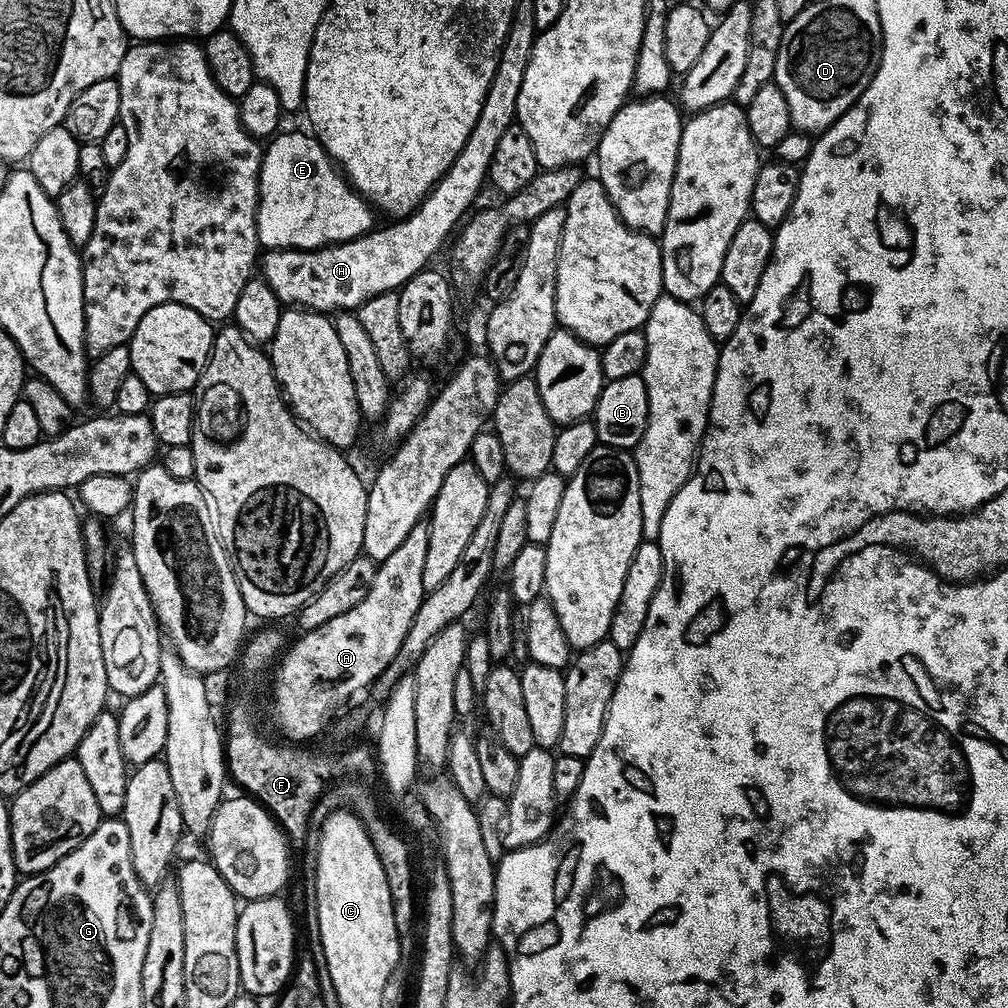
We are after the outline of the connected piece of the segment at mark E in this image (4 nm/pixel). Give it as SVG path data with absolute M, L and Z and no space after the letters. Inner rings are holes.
M283 132L267 141L260 157L260 205L256 211L259 247L323 248L326 244L345 244L373 231L372 205L341 175L315 135Z

